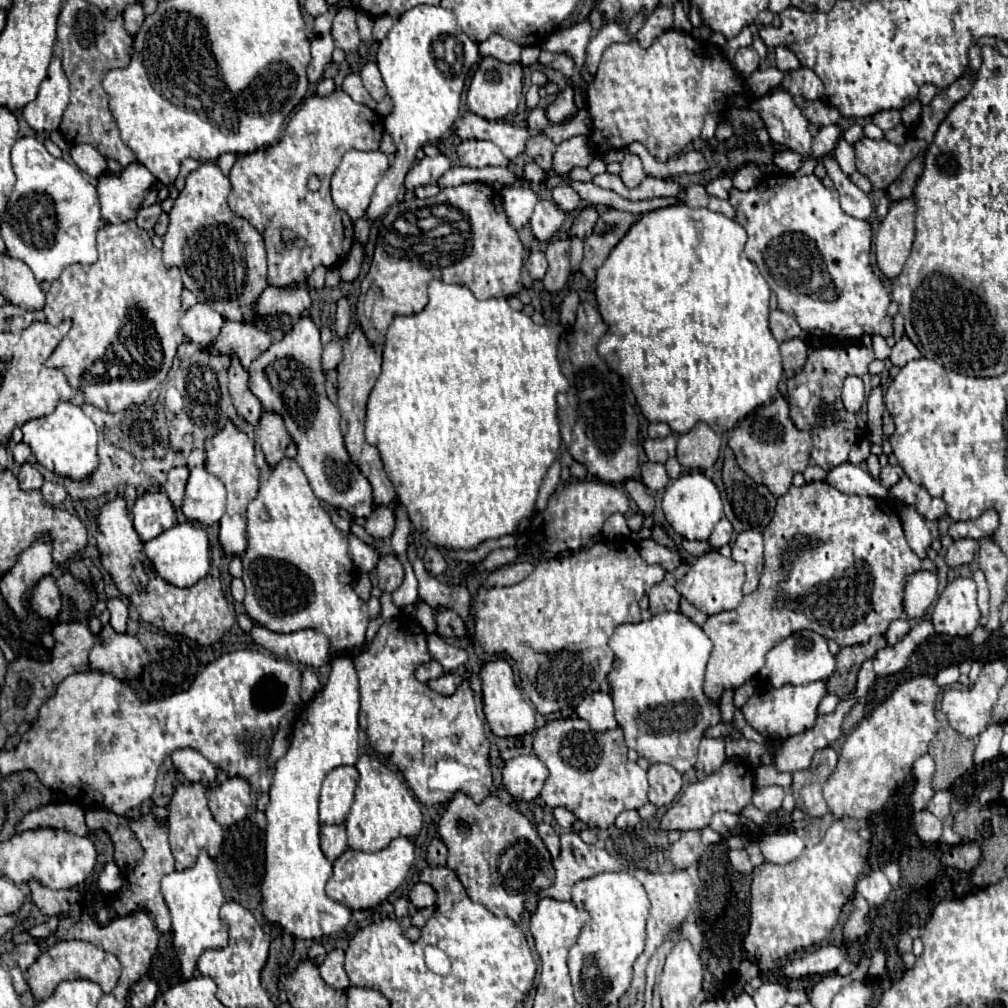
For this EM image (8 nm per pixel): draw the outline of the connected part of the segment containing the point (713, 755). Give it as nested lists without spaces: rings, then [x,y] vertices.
[[[703,737],[699,745],[699,757],[697,757],[696,769],[703,770],[707,775],[715,773],[725,763],[725,745],[721,739]]]

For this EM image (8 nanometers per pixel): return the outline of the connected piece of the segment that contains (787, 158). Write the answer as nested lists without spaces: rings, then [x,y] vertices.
[[[789,149],[779,151],[779,153],[773,155],[773,165],[779,167],[779,169],[783,169],[785,173],[795,173],[801,167],[801,163],[803,163],[803,159],[797,153],[789,151]]]

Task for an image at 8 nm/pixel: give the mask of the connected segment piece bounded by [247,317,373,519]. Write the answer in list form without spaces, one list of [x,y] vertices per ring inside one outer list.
[[[299,319],[291,331],[257,357],[249,371],[249,389],[261,401],[265,411],[279,413],[285,421],[291,441],[297,445],[295,461],[305,471],[317,499],[345,509],[357,519],[373,513],[371,485],[349,459],[339,429],[339,409],[325,393],[325,373],[321,369],[319,327],[311,319]]]

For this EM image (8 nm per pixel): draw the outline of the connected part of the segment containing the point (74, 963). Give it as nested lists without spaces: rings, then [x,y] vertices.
[[[57,941],[47,951],[43,951],[39,955],[39,959],[27,969],[25,979],[27,979],[27,985],[29,985],[35,1001],[43,1001],[43,999],[53,995],[55,987],[61,981],[77,979],[77,977],[95,981],[103,989],[103,993],[109,993],[117,985],[119,975],[121,975],[121,965],[119,965],[115,955],[105,953],[103,949],[99,949],[87,941]]]

